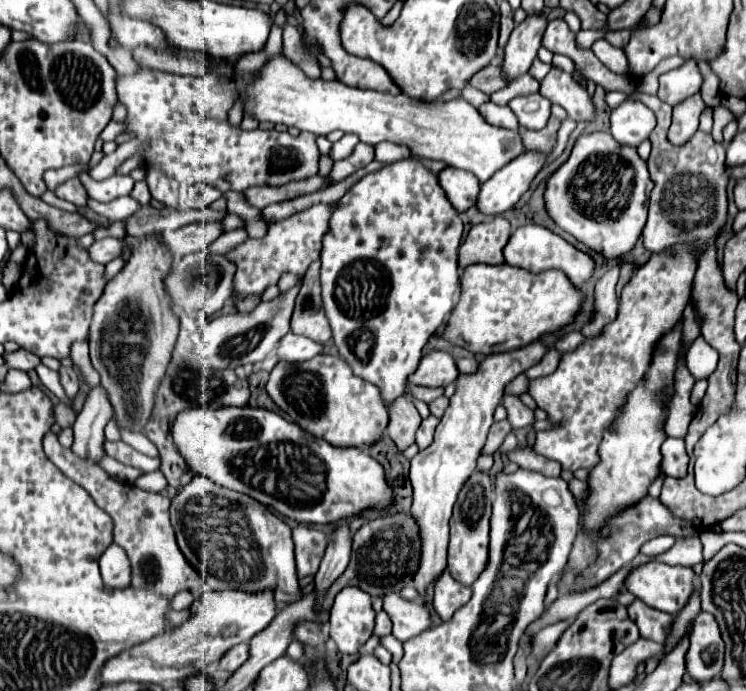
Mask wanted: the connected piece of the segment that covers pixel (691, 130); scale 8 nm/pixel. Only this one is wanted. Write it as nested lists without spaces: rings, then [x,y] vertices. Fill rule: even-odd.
[[[695,94],[692,99],[686,99],[684,103],[674,107],[672,125],[668,129],[668,141],[672,141],[672,145],[680,147],[694,135],[699,127],[699,118],[705,106],[701,94]]]

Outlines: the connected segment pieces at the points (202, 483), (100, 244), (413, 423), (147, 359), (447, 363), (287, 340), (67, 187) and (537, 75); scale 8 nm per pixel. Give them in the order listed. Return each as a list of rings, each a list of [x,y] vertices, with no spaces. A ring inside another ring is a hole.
[[[196,475],[172,499],[170,521],[180,551],[204,575],[210,589],[274,589],[278,603],[294,603],[302,597],[294,565],[292,529],[256,499]]]
[[[106,237],[96,241],[88,251],[96,263],[110,263],[112,259],[120,257],[124,249],[128,249],[128,245],[124,245],[124,237]]]
[[[406,397],[396,399],[396,403],[388,409],[390,411],[390,423],[386,427],[390,439],[396,443],[396,447],[400,451],[408,449],[410,445],[414,445],[414,435],[420,427],[420,413],[416,411],[414,403]]]
[[[148,237],[148,241],[144,241],[144,245],[140,245],[140,249],[130,255],[124,269],[108,281],[102,297],[94,305],[94,317],[90,327],[90,359],[94,369],[102,377],[102,387],[110,395],[116,421],[130,431],[142,431],[142,427],[150,419],[156,387],[166,373],[178,337],[178,317],[172,313],[172,299],[168,297],[164,287],[164,279],[170,271],[172,255],[164,253],[164,249],[160,249],[160,245],[156,245],[156,241]]]
[[[430,351],[422,357],[416,373],[410,375],[410,383],[422,387],[446,387],[456,381],[458,369],[454,359],[442,351]]]
[[[288,333],[278,343],[276,355],[280,357],[280,361],[298,363],[298,361],[308,361],[308,359],[320,355],[322,351],[324,351],[324,345],[320,345],[316,341],[310,341],[308,337],[300,337],[300,335]]]
[[[78,177],[64,181],[64,183],[56,189],[56,195],[58,195],[60,199],[66,199],[66,201],[74,203],[76,207],[86,207],[86,201],[88,201],[86,189],[84,189],[84,185],[80,183]]]
[[[536,57],[536,59],[534,59],[534,63],[532,63],[532,67],[528,69],[528,75],[532,75],[536,81],[542,81],[542,79],[546,77],[546,73],[550,71],[550,67],[552,67],[552,65],[542,63],[542,61]]]

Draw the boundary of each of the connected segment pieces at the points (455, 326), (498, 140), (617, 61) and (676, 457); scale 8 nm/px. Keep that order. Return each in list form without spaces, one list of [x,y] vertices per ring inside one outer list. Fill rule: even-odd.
[[[508,263],[502,265],[468,265],[462,273],[462,295],[456,307],[450,313],[450,319],[446,323],[446,329],[442,331],[442,337],[474,355],[492,355],[492,353],[506,353],[514,351],[518,347],[524,347],[536,339],[540,339],[544,333],[556,331],[564,325],[568,325],[574,315],[578,313],[582,305],[580,291],[572,287],[568,277],[562,271],[550,269],[544,273],[530,273],[526,269],[512,267]]]
[[[272,57],[262,67],[260,77],[246,87],[244,111],[250,111],[258,121],[284,123],[314,135],[328,135],[334,129],[356,133],[360,141],[378,145],[380,141],[408,145],[418,157],[446,161],[452,167],[474,173],[482,183],[498,169],[524,151],[520,135],[510,129],[492,127],[484,121],[476,107],[458,97],[448,103],[416,101],[402,95],[390,95],[370,89],[348,87],[342,81],[308,79],[300,67],[286,57]]]
[[[600,39],[600,41],[596,41],[596,43],[592,45],[592,51],[594,51],[594,55],[596,55],[610,71],[628,75],[628,59],[626,59],[626,55],[624,55],[622,49],[612,47],[608,41]]]
[[[668,437],[662,443],[660,473],[668,477],[684,477],[688,469],[688,453],[684,449],[684,439]]]

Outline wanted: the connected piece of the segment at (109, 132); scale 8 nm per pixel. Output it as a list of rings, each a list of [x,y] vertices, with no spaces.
[[[112,119],[112,121],[106,125],[106,129],[102,131],[100,137],[102,137],[104,141],[110,141],[110,139],[116,139],[118,135],[122,135],[124,131],[126,131],[126,121],[114,121],[114,119]]]

